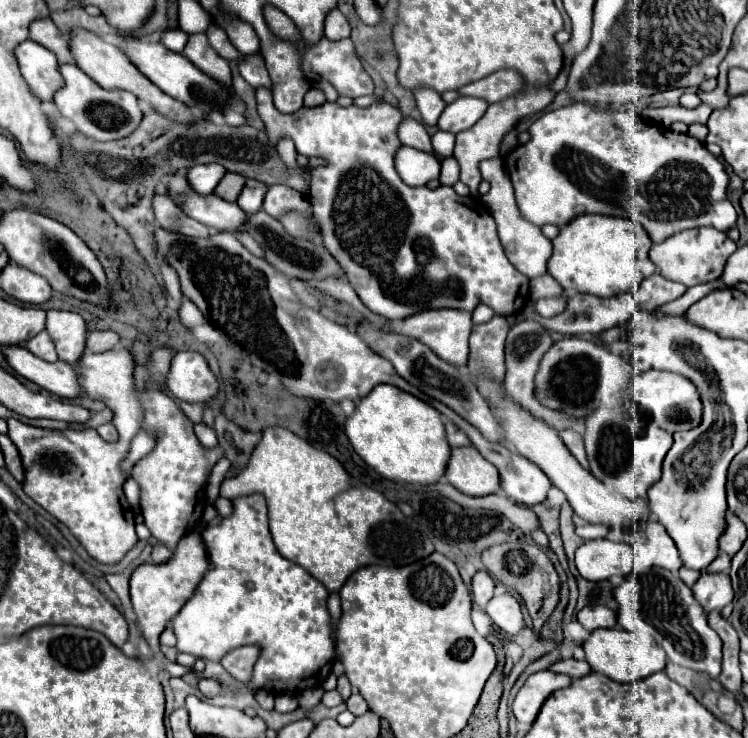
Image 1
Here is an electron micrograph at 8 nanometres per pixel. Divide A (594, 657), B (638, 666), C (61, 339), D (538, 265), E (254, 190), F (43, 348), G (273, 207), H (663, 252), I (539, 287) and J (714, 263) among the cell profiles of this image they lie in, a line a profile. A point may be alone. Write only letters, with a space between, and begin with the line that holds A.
A B
C
D
E
F
G
H J
I

